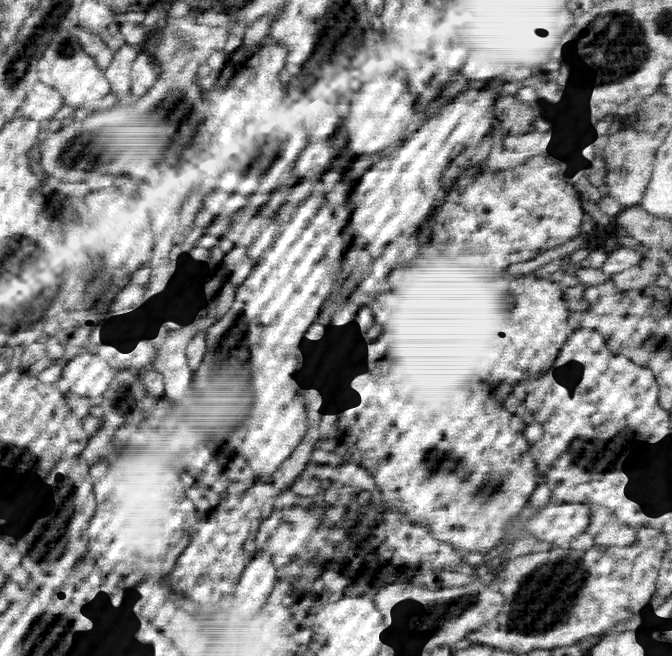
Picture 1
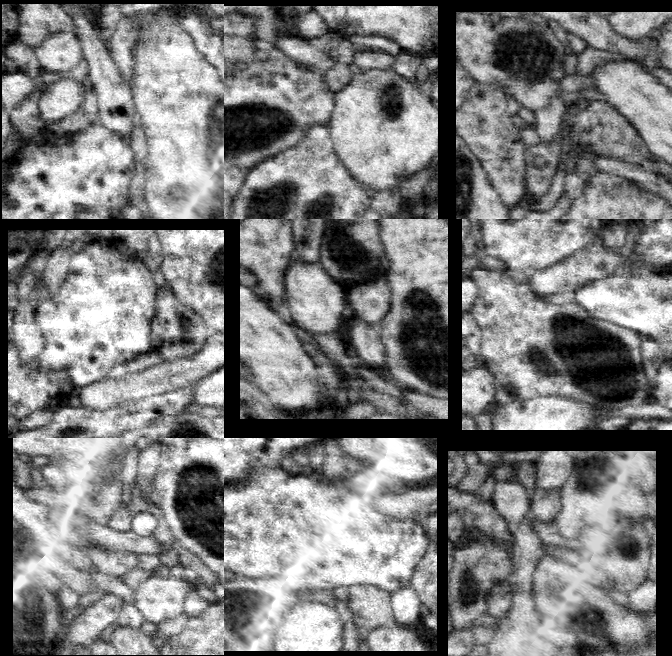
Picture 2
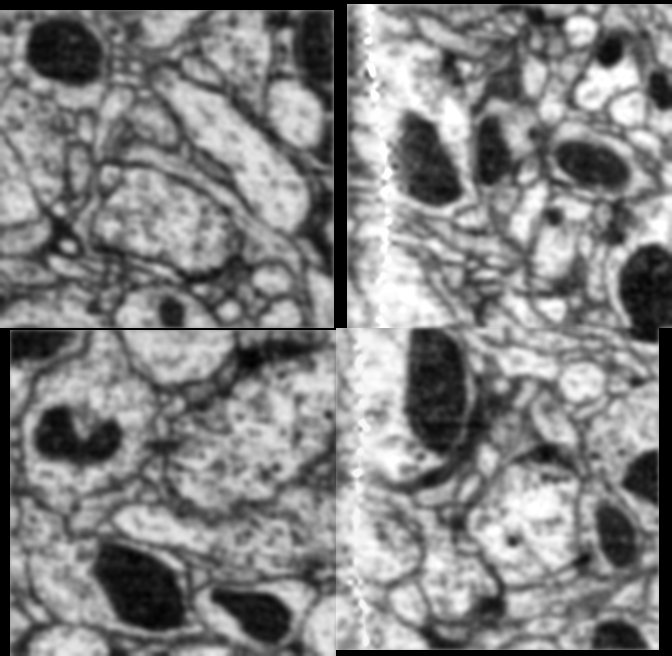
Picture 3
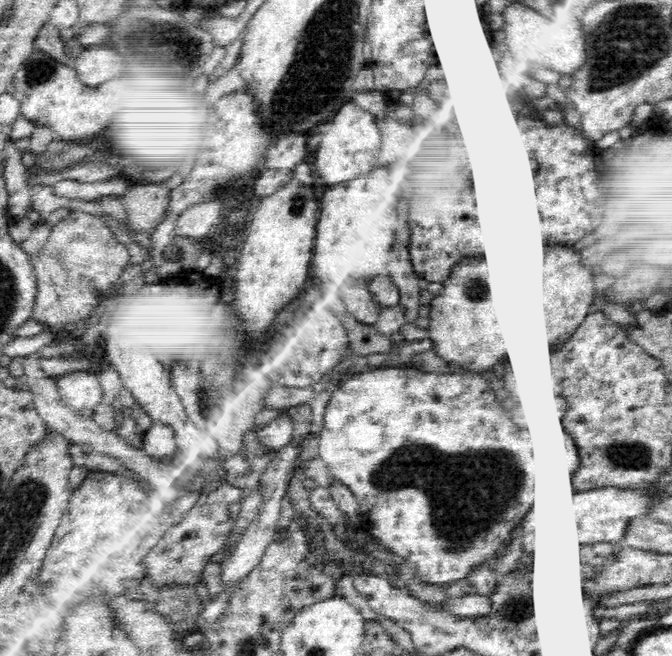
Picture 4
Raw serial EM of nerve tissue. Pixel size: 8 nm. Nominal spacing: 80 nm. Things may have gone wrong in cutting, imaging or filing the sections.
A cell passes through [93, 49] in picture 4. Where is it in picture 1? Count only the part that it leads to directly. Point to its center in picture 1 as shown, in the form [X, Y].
[118, 72]

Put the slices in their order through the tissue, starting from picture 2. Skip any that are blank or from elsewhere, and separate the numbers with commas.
2, 3, 1, 4

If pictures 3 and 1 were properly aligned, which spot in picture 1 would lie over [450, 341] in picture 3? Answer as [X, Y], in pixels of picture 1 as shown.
[215, 333]

